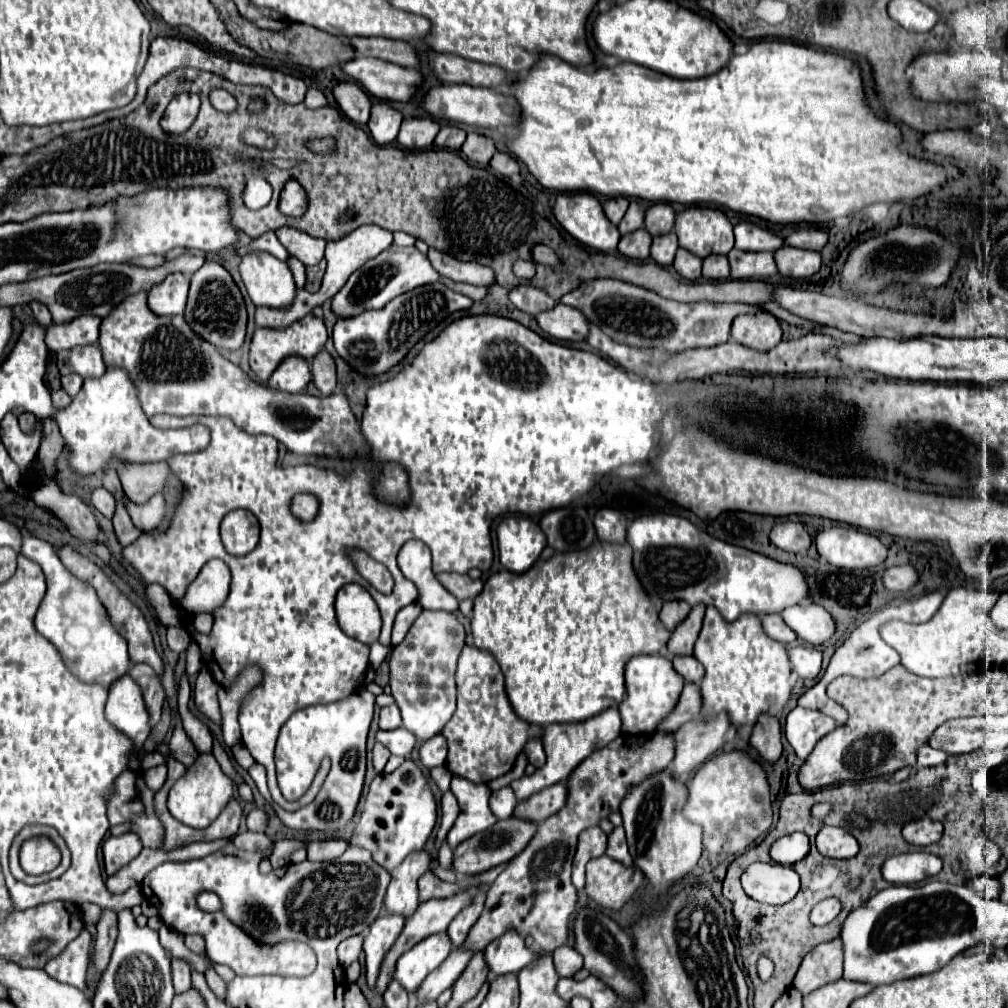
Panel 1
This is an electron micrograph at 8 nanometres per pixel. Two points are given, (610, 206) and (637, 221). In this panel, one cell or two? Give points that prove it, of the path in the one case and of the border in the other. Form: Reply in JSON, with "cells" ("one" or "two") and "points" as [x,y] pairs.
{"cells":"two","points":[[618,227],[618,224],[620,224],[622,218],[624,218],[626,212],[628,211],[630,200]]}

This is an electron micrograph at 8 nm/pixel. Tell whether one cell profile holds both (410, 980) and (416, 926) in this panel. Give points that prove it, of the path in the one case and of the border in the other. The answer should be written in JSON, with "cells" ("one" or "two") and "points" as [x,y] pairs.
{"cells":"two","points":[[392,980],[396,962],[401,955],[404,955],[404,952],[410,950],[412,946],[421,942],[424,938],[428,938],[428,936],[447,933]]}

